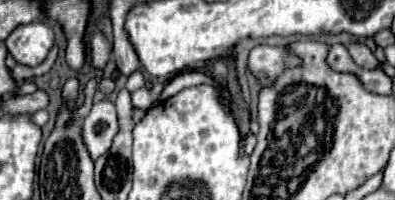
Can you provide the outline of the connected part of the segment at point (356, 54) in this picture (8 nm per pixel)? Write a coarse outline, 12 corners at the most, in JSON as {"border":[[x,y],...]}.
{"border":[[363,43],[349,45],[349,55],[363,69],[379,63]]}

